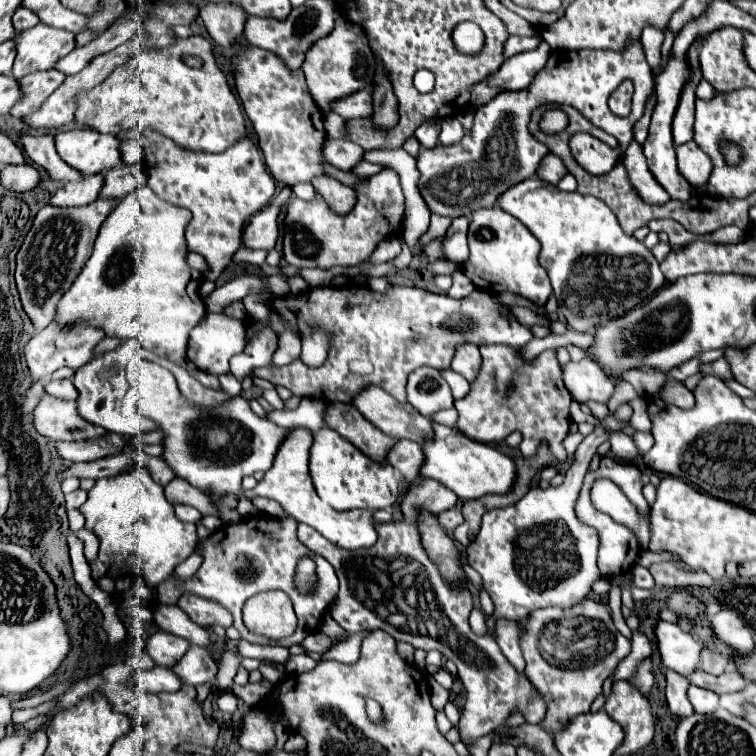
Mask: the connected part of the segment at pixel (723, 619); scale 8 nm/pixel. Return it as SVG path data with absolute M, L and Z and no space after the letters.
M722 610L712 618L716 638L730 644L738 654L748 654L754 648L754 640L742 618L732 610Z

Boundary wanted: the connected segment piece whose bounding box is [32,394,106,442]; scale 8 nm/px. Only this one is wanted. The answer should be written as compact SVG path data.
M44 394L32 412L32 424L38 434L50 440L88 440L106 434L104 428L88 424L78 416L76 402Z

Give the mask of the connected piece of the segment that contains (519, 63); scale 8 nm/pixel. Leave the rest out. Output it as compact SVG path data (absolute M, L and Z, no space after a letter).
M540 44L534 50L506 58L498 72L490 74L482 82L474 84L474 88L470 88L470 106L478 108L490 102L490 98L498 96L498 92L520 90L522 86L528 86L530 80L536 76L536 72L544 68L548 54L550 54L550 44Z

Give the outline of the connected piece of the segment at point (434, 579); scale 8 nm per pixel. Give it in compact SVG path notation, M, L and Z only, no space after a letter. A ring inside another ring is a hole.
M408 520L376 524L376 532L378 542L374 546L362 550L344 550L330 544L308 524L298 524L298 540L318 556L326 558L334 566L340 580L340 592L336 602L330 606L330 616L348 634L384 630L400 642L408 642L426 652L438 650L452 660L468 694L458 724L462 740L476 740L490 734L508 718L514 706L524 712L530 724L538 724L544 718L546 704L526 676L520 676L504 658L496 640L472 634L468 626L468 614L474 608L472 594L466 588L450 588L442 580L438 566L430 560L426 548L422 548L416 524ZM406 574L412 574L414 580L414 604L406 604L404 600L404 588L408 588L408 584L402 580L408 578ZM422 598L426 598L428 604L426 624L418 624L418 606L422 606Z

